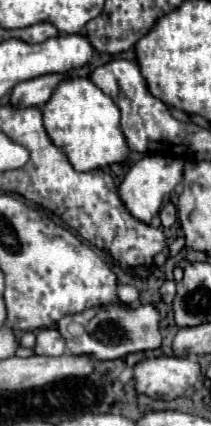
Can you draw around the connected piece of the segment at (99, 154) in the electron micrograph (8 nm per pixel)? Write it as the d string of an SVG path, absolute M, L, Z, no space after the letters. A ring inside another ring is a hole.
M68 76L52 90L50 100L42 106L44 128L52 144L56 144L68 158L74 170L96 170L122 162L128 154L124 134L120 130L120 110L100 88L88 78Z

